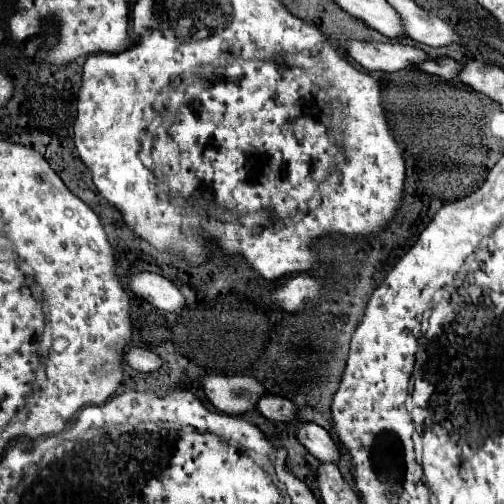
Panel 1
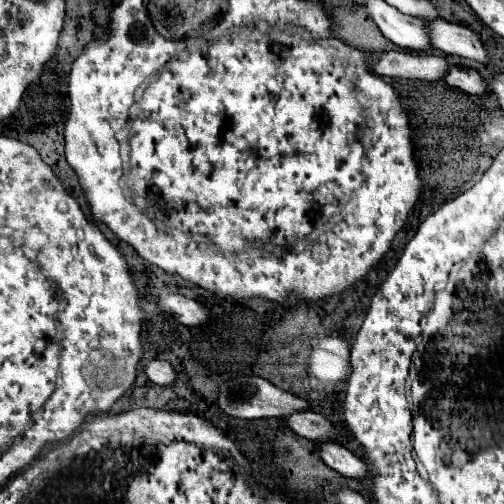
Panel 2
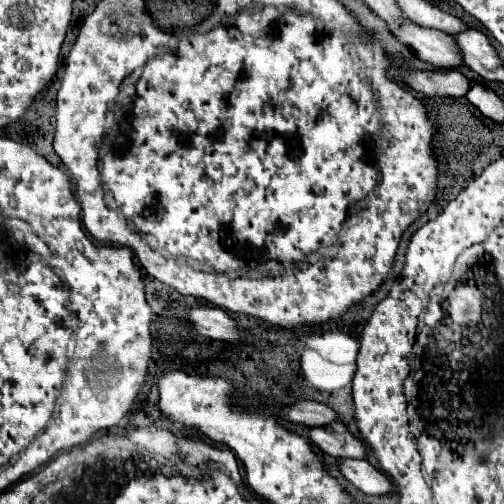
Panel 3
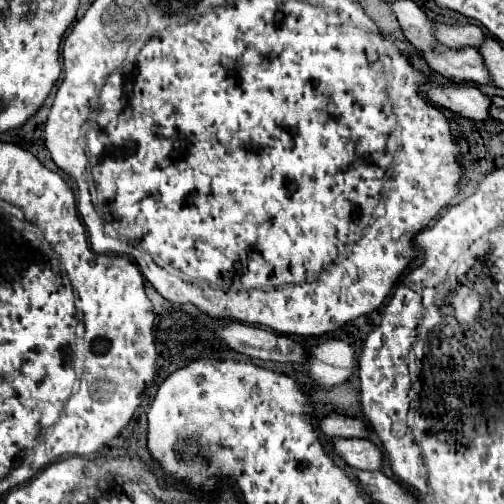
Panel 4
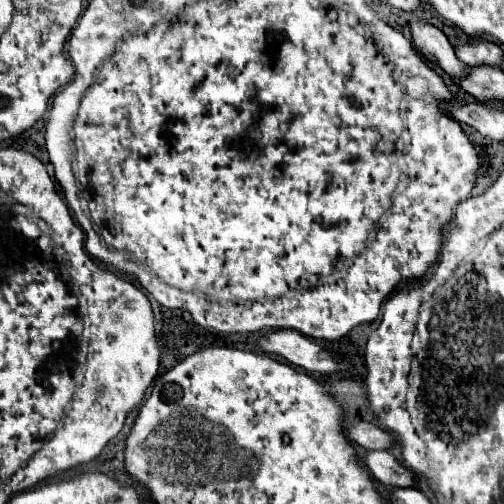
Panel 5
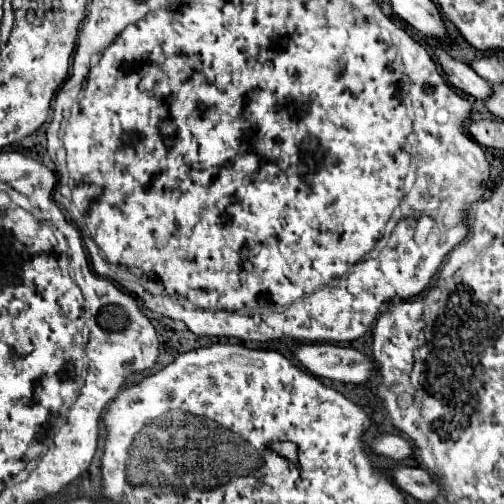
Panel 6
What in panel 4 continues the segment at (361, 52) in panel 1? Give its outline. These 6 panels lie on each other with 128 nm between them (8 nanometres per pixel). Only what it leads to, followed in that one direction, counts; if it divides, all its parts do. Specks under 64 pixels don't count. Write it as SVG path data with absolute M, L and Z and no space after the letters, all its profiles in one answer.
M454 84L450 88L446 88L446 86L430 88L428 100L432 100L434 104L438 104L442 108L448 108L468 120L474 120L474 122L492 120L492 116L490 116L492 100L488 96L484 96L476 86Z

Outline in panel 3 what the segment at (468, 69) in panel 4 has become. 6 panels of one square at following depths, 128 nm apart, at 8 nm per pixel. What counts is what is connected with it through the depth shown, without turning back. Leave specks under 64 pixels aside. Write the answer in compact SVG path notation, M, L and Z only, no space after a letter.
M404 22L402 26L388 24L388 28L392 30L394 36L398 36L400 42L412 48L422 62L428 62L434 68L454 70L464 64L462 50L456 46L456 40L440 30L422 28L414 22Z

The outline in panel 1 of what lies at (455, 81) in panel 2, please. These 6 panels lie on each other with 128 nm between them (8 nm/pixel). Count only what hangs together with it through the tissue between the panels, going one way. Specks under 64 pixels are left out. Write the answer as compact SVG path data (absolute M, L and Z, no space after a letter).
M436 58L436 60L428 60L424 64L418 66L420 70L428 72L428 74L436 74L436 76L442 76L446 80L456 80L458 74L460 74L460 62L458 60L452 60L452 58Z

